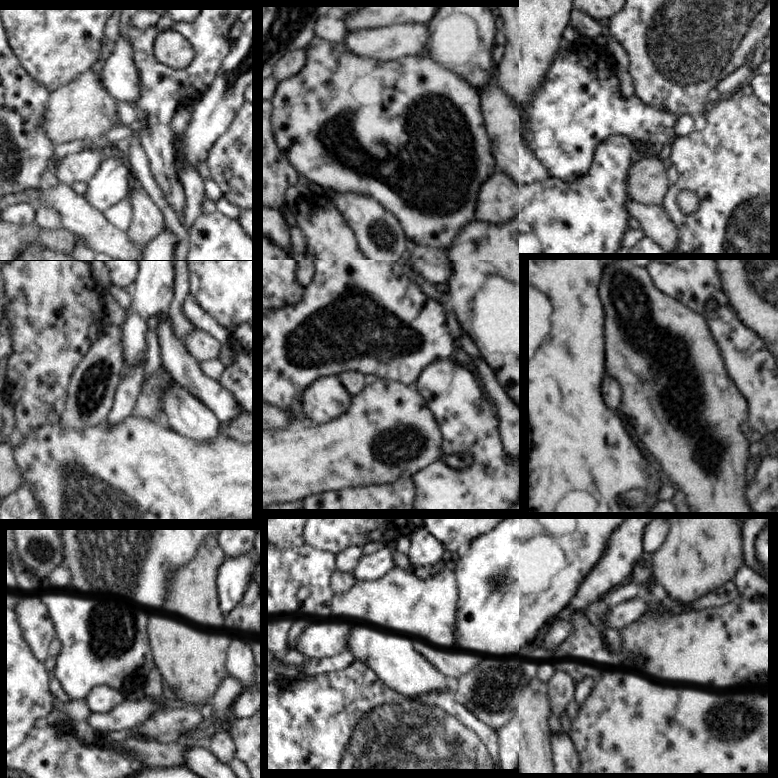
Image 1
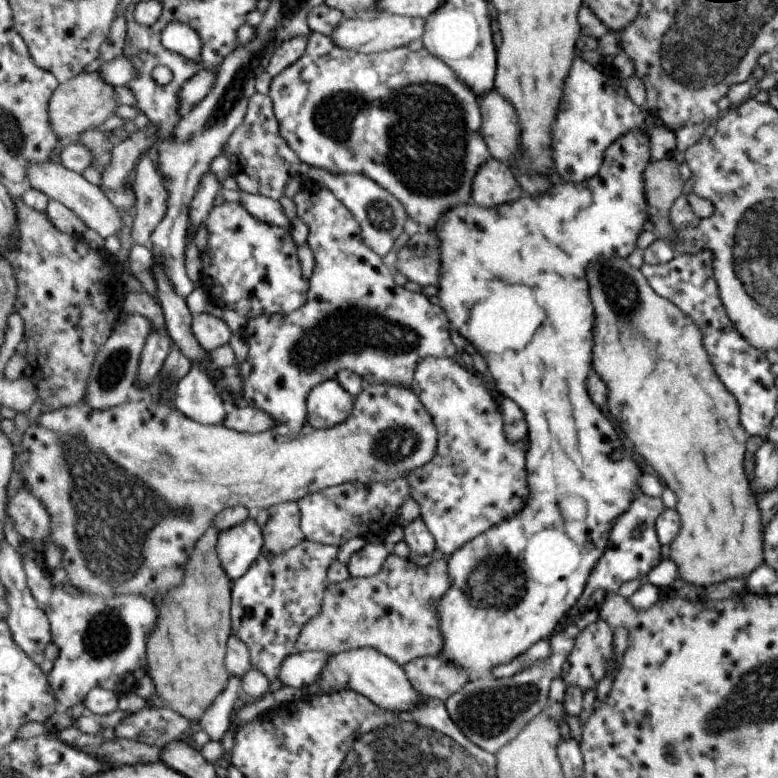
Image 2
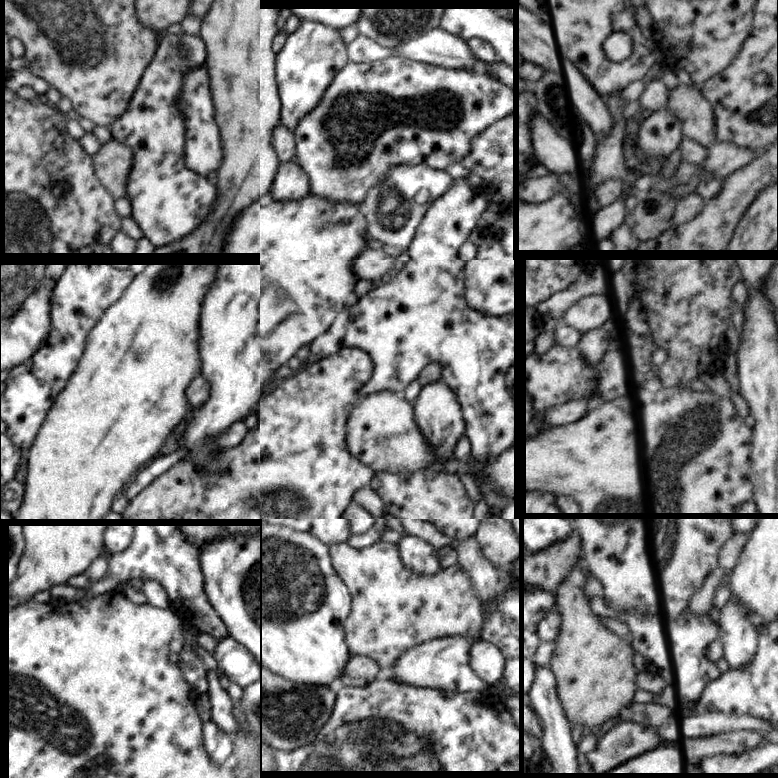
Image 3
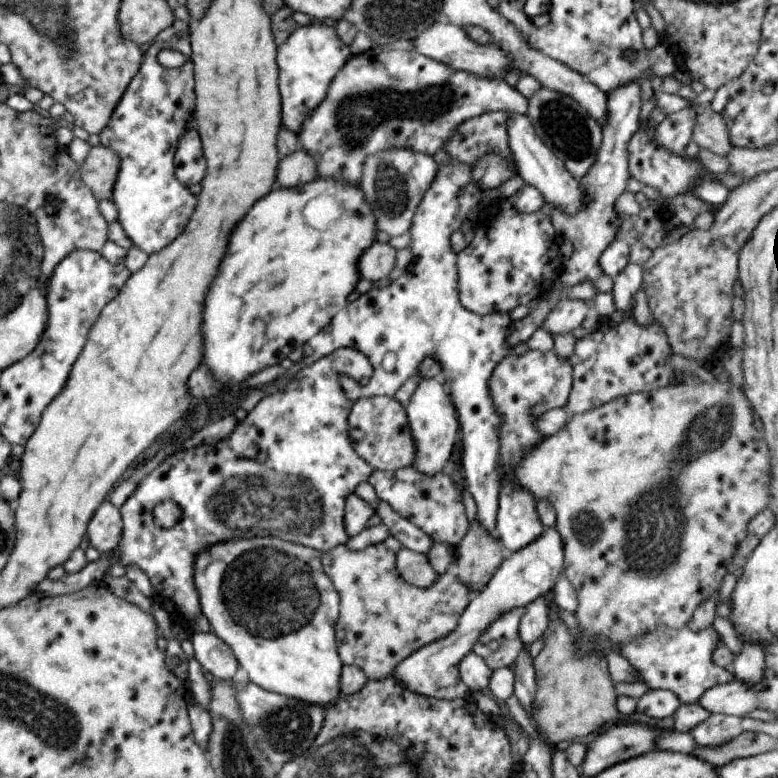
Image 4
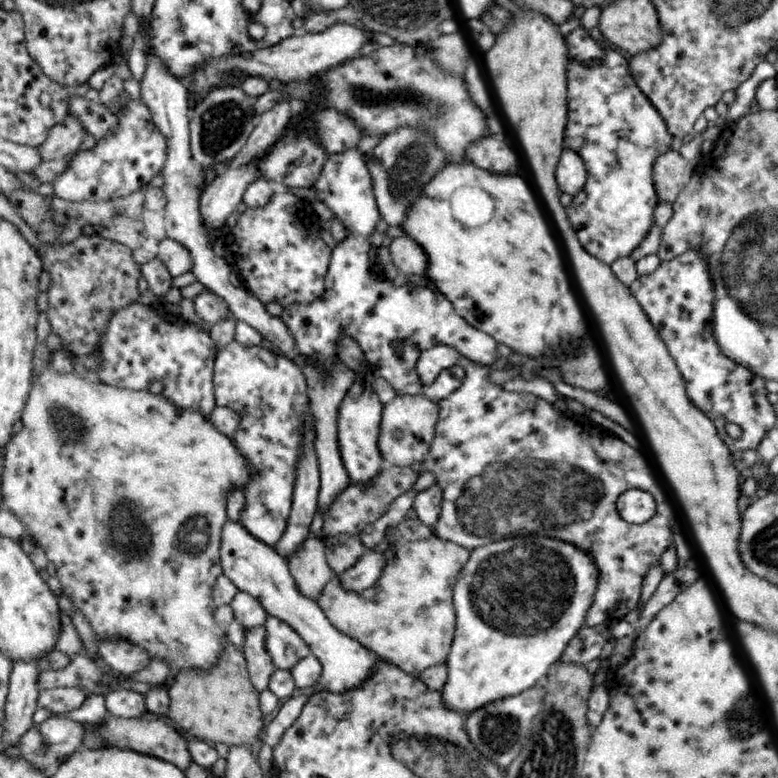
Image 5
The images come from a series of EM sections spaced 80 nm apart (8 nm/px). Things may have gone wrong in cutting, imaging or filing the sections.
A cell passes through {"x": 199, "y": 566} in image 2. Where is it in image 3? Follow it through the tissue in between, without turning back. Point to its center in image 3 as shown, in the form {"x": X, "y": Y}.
{"x": 593, "y": 676}

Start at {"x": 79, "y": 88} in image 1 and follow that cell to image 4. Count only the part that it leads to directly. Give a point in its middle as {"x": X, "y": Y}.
{"x": 708, "y": 132}

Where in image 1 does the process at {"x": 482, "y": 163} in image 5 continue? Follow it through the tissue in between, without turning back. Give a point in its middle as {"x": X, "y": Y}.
{"x": 501, "y": 199}

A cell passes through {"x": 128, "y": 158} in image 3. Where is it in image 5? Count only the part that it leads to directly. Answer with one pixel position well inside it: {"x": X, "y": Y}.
{"x": 671, "y": 174}

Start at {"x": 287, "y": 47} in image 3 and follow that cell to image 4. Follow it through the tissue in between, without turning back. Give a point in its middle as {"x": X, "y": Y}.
{"x": 305, "y": 63}

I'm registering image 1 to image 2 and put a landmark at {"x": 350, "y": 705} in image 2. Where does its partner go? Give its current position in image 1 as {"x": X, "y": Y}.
{"x": 360, "y": 680}

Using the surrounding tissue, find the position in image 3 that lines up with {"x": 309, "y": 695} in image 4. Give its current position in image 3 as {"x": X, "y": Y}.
{"x": 317, "y": 687}

